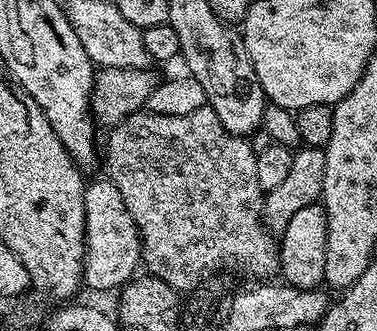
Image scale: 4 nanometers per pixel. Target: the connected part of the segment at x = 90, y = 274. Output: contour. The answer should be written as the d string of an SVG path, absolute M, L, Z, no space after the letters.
M108 178L92 181L85 190L84 287L97 292L120 289L133 279L141 263L141 235L119 190Z

